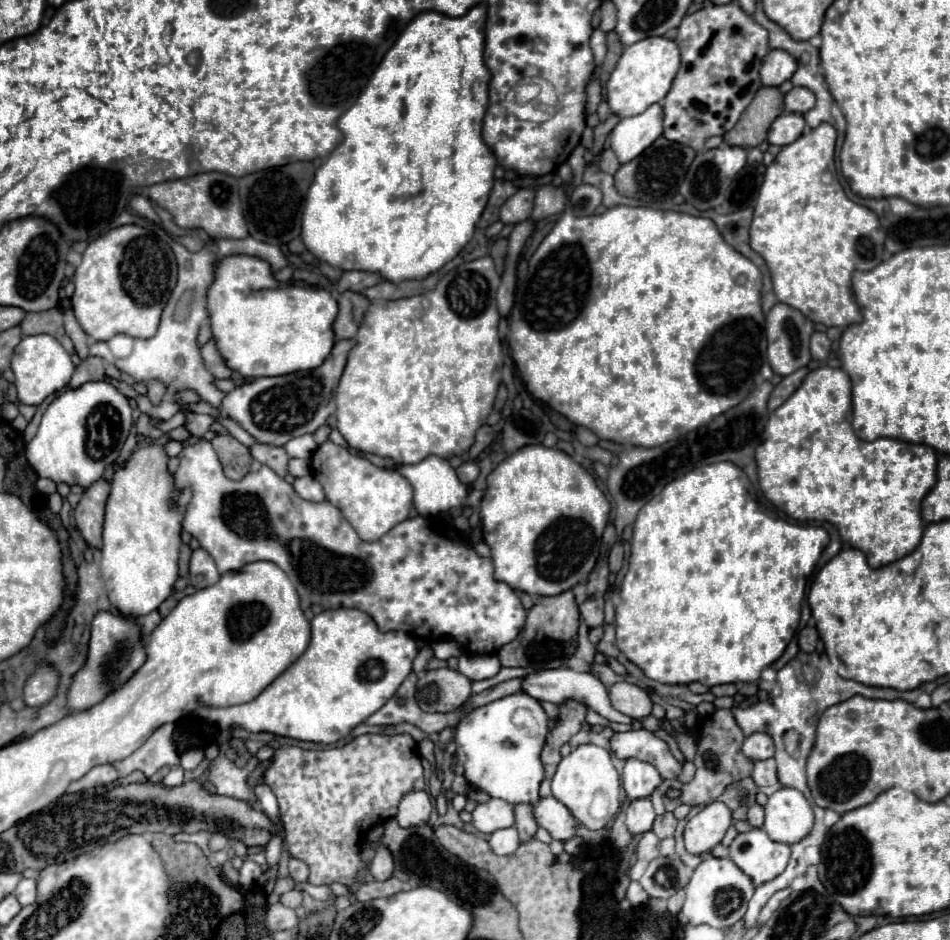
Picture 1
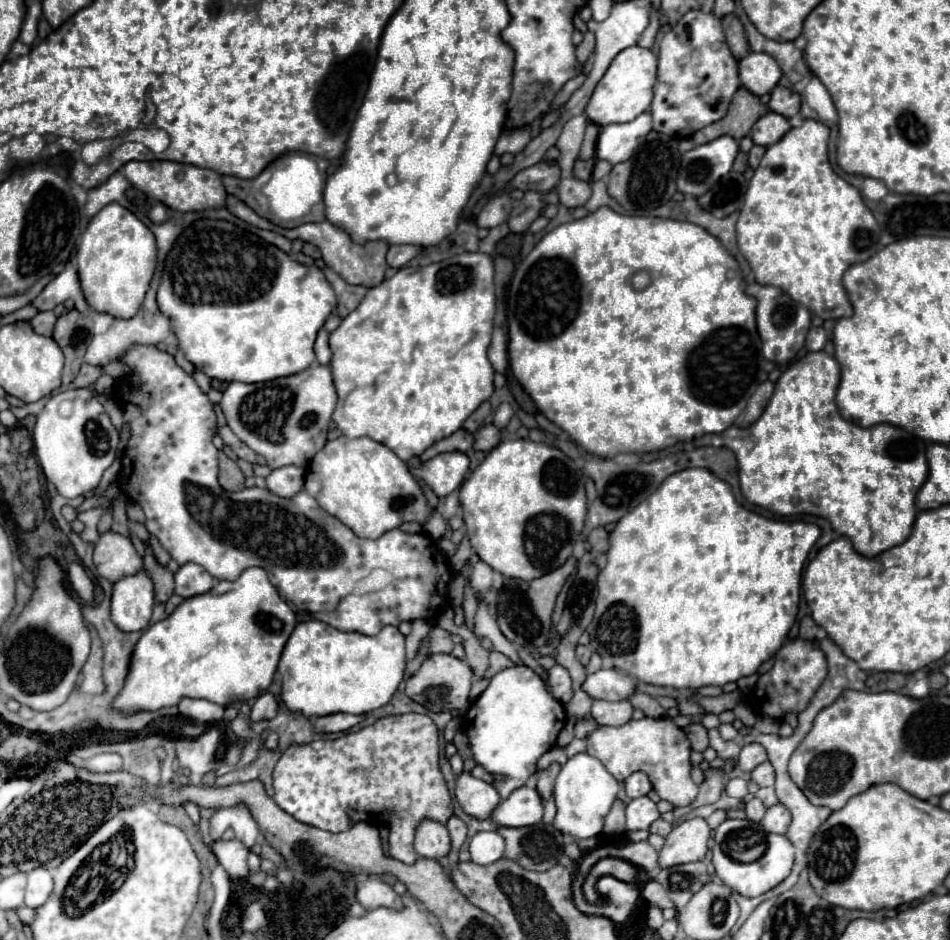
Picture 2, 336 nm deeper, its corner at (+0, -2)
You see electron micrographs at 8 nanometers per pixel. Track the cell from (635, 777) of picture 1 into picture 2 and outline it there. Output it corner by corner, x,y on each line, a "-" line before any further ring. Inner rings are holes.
633,772
627,780
625,780
625,792
629,798
639,798
645,796
651,790
651,782
647,778
647,774
643,772

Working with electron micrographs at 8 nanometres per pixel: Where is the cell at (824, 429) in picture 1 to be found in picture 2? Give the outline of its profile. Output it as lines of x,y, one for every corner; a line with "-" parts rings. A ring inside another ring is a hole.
823,350
809,352
781,374
773,398
755,424
749,428
731,426
723,434
709,434
705,436
705,444
727,446
735,452
741,492
747,502
783,516
823,516
837,534
847,536
853,542
859,554
873,558
891,546
899,546
899,542
905,542
911,536
917,518
915,494
927,480
927,444
911,432
891,424
861,428
843,420
835,406
837,388
839,364
835,358

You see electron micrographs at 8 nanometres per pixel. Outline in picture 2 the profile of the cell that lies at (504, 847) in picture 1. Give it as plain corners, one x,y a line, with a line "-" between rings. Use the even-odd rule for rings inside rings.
479,832
471,838
471,860
477,864
491,864
503,856
505,842
497,832

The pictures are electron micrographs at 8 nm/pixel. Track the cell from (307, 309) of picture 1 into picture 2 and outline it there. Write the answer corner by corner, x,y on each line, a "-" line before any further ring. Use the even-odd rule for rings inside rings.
201,218
183,232
181,240
177,238
169,252
157,304
159,310
175,322
179,350
183,350
187,360
209,378
227,382
267,382
303,372
315,362
315,336
335,310
335,292
317,266
301,266
277,246
263,244
257,236
243,232
231,222

